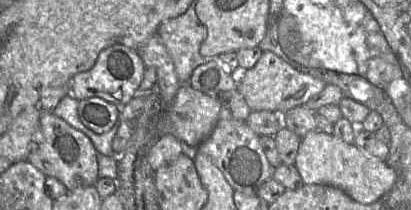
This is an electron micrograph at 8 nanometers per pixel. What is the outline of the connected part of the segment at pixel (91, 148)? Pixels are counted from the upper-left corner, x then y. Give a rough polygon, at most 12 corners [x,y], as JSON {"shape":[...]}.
{"shape":[[41,112],[42,142],[29,162],[69,191],[95,185],[88,136]]}

